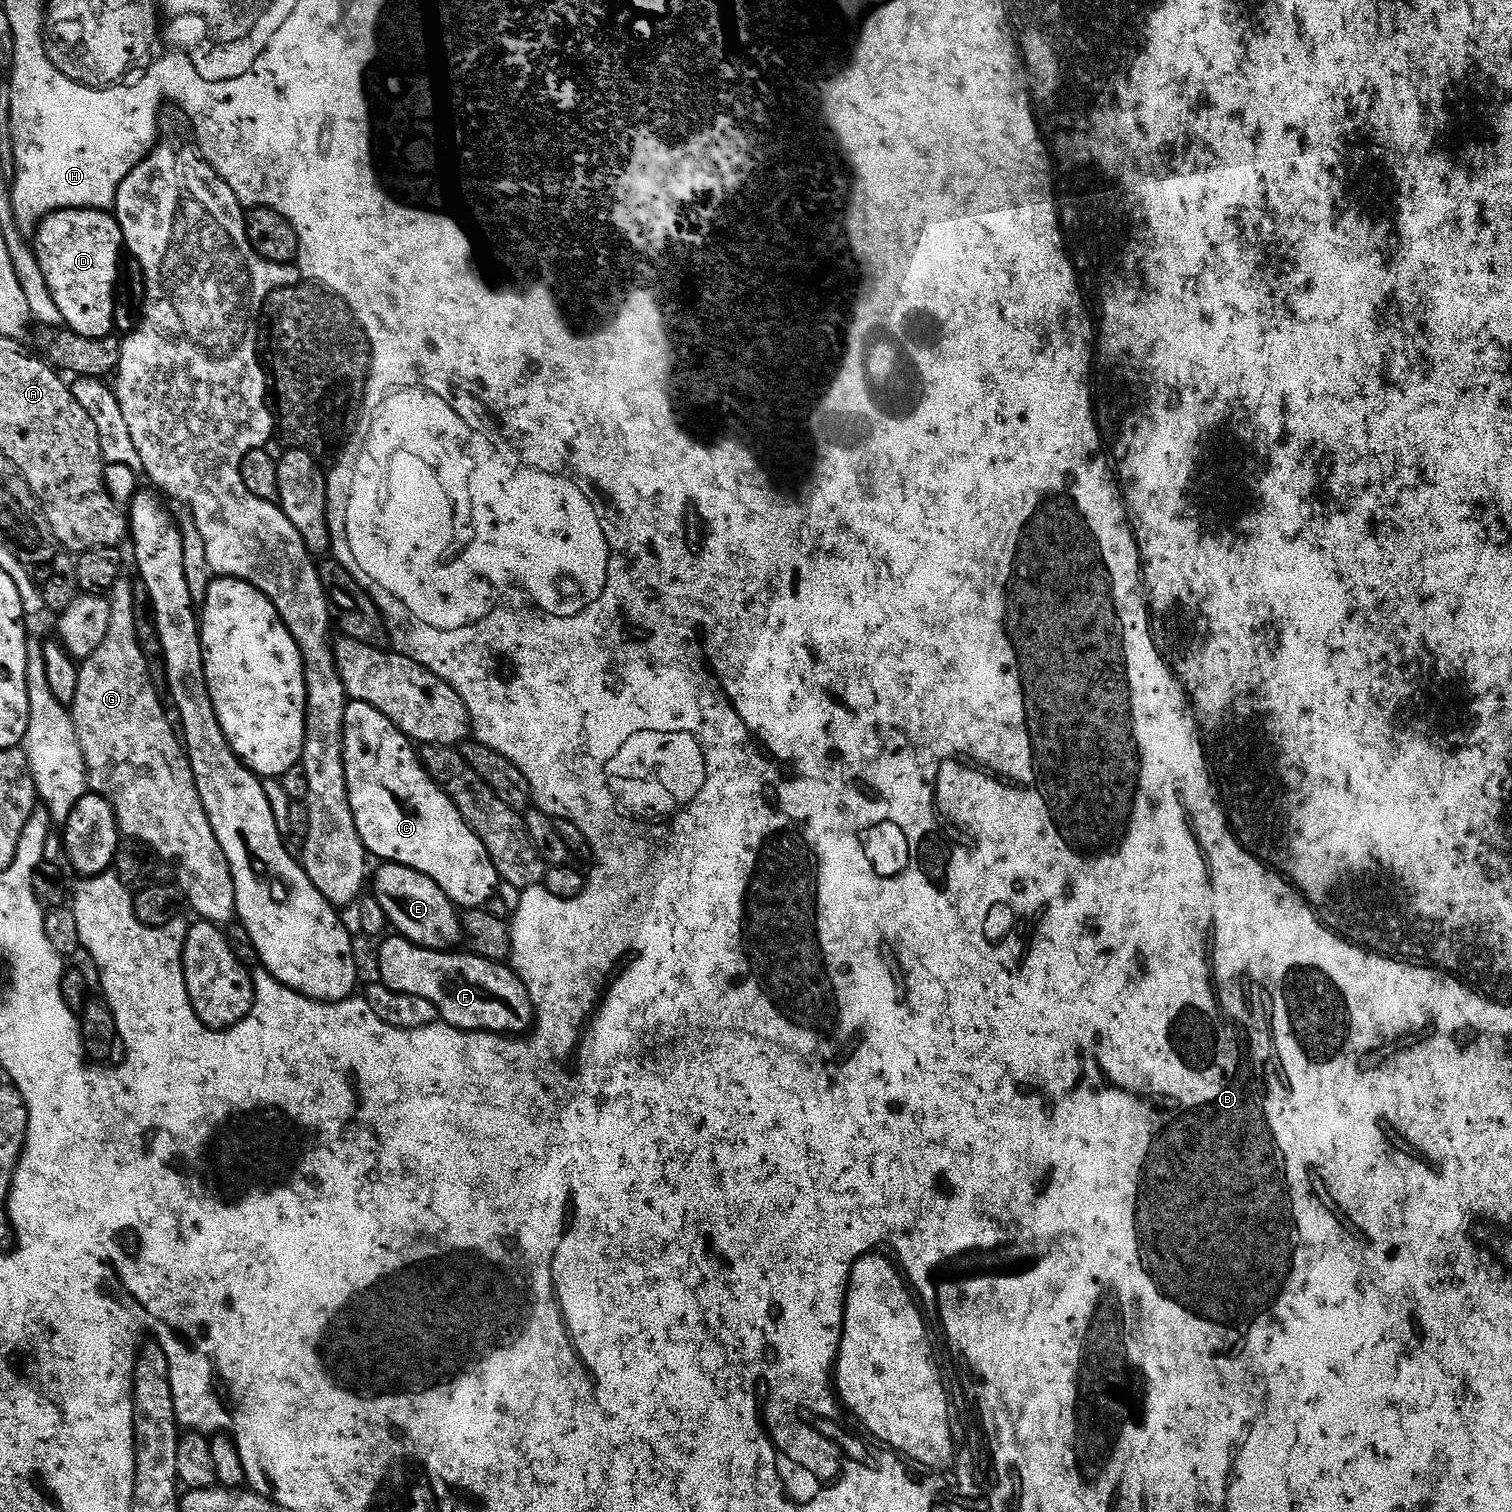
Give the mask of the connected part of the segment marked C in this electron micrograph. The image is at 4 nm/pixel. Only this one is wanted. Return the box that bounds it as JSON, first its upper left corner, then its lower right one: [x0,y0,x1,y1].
[344,700,502,909]

